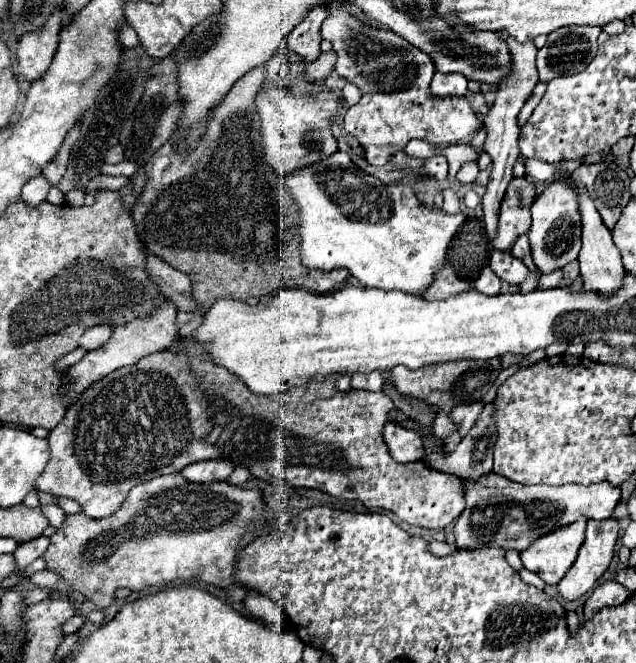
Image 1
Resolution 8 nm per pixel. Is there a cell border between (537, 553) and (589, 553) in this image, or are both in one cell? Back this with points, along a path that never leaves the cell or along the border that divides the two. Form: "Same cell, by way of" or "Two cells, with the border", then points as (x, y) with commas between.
Two cells, with the border (557, 586), (577, 560), (579, 549), (585, 540), (585, 529), (588, 520)

